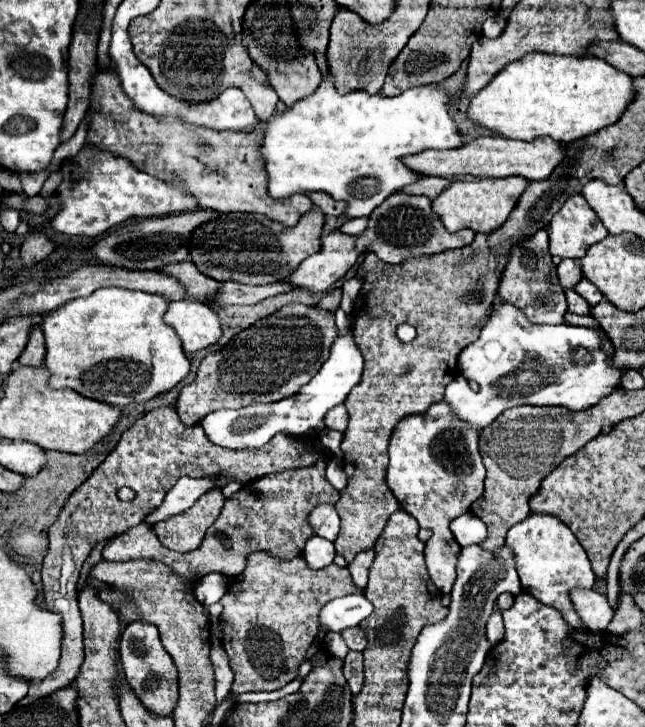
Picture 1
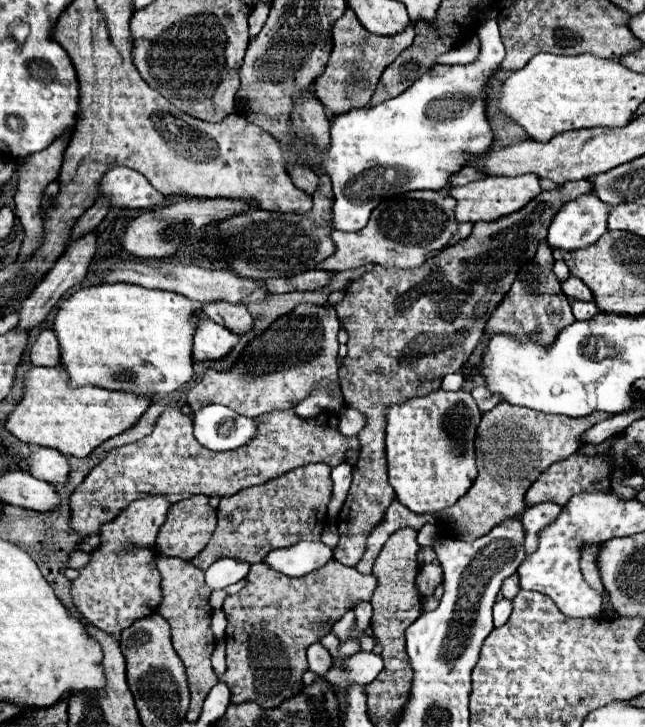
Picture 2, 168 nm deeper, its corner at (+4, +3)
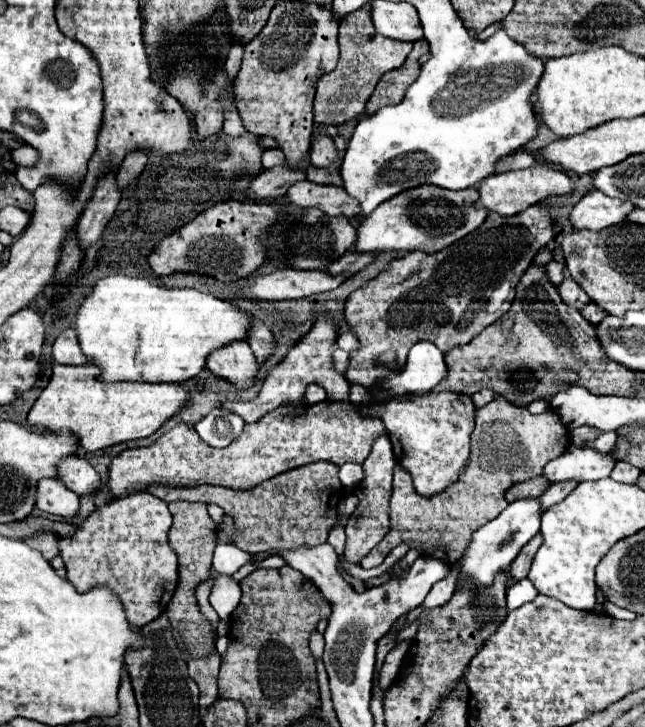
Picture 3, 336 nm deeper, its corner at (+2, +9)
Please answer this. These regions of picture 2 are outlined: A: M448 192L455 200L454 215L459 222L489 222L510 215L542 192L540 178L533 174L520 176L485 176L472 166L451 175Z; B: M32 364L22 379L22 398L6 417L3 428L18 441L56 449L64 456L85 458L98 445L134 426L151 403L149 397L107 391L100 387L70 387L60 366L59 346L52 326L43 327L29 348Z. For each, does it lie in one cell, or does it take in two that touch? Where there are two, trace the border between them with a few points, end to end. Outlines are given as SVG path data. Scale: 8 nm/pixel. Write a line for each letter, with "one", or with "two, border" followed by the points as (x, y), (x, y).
A: two, border (484, 177), (467, 183), (450, 187)
B: two, border (32, 366), (46, 366), (59, 366)

